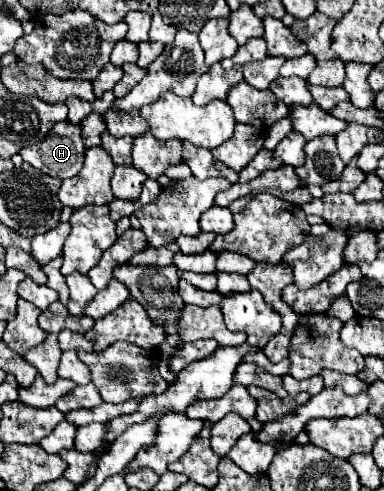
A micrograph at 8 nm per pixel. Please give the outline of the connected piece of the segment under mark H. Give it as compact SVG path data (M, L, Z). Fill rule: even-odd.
M69 121L57 123L43 141L23 147L21 157L29 165L51 177L75 177L81 171L85 157L79 125L73 125Z

